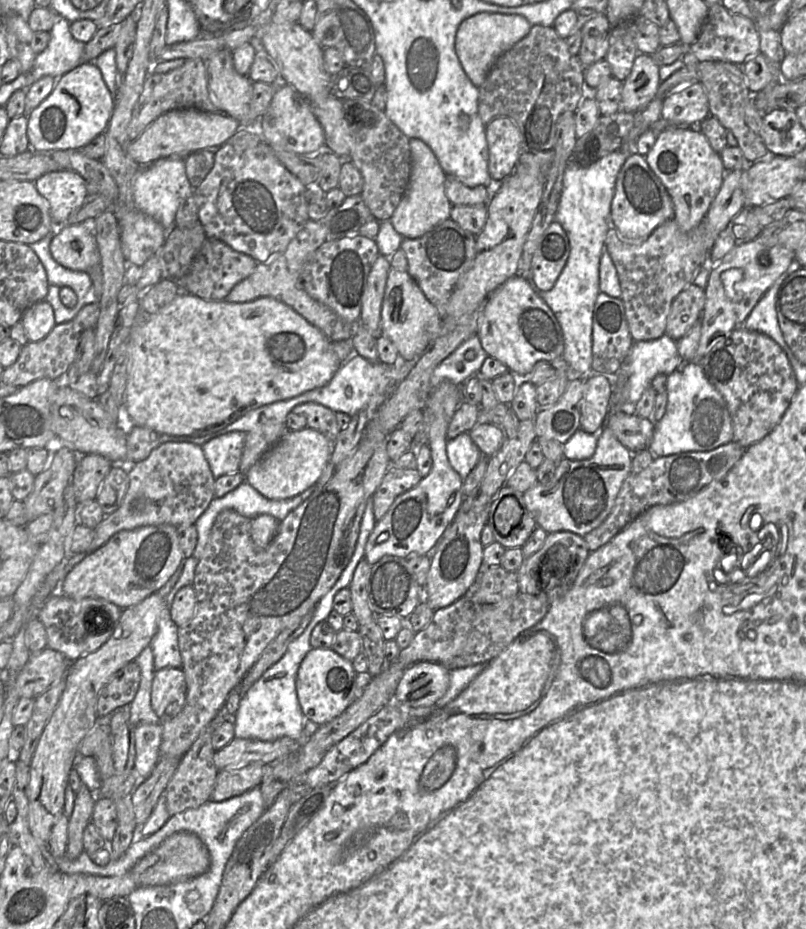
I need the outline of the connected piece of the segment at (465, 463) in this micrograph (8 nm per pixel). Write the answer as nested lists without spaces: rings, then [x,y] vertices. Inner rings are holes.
[[[462,433],[447,441],[446,452],[453,469],[465,479],[482,459],[483,454],[469,433]]]

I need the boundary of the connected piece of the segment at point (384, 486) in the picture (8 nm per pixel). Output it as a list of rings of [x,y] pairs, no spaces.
[[[391,466],[373,494],[373,511],[376,521],[384,517],[399,495],[414,488],[421,479],[417,469]]]

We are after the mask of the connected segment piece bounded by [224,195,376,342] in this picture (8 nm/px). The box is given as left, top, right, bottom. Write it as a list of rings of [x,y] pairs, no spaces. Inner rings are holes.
[[[347,196],[339,207],[329,209],[322,219],[317,221],[309,219],[289,242],[284,252],[273,256],[264,263],[258,263],[255,271],[235,285],[224,300],[232,303],[244,303],[261,297],[271,297],[291,307],[330,341],[339,342],[350,339],[355,325],[345,323],[330,308],[311,298],[298,287],[298,279],[305,263],[319,247],[330,241],[359,235],[360,228],[371,220],[376,219],[361,196]]]

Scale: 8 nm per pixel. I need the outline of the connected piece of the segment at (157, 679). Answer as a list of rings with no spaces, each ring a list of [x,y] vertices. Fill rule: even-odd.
[[[164,668],[155,672],[151,708],[162,721],[178,715],[186,702],[187,686],[182,669]]]

